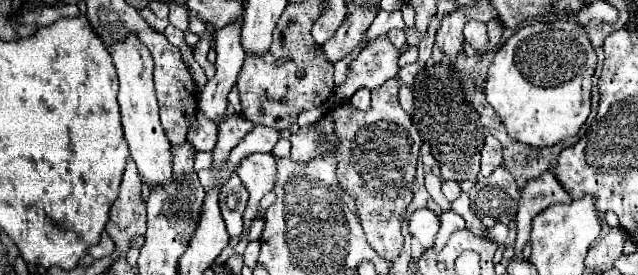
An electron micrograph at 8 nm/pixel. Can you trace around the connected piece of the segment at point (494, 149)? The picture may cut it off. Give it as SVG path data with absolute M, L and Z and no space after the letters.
M486 136L486 142L484 142L484 148L482 148L482 168L480 168L480 172L484 176L488 176L500 164L502 164L502 146L494 136Z

